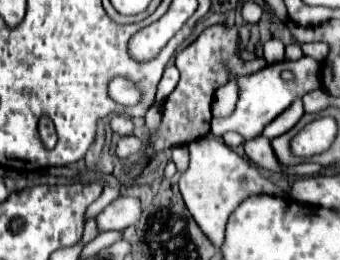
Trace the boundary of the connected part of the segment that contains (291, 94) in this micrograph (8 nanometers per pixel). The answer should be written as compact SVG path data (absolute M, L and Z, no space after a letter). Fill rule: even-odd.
M303 57L299 61L281 61L281 63L267 65L267 67L263 67L261 71L257 71L253 75L233 77L233 81L237 83L237 89L239 89L237 107L229 117L213 119L211 121L211 133L221 137L227 131L235 131L245 141L253 139L253 137L259 137L261 131L265 129L265 125L269 125L277 115L281 115L295 99L303 97L303 73L293 73L293 67L301 67L301 61L313 61L313 59ZM285 69L289 69L295 75L293 81L283 81L281 79L281 71L285 71Z

